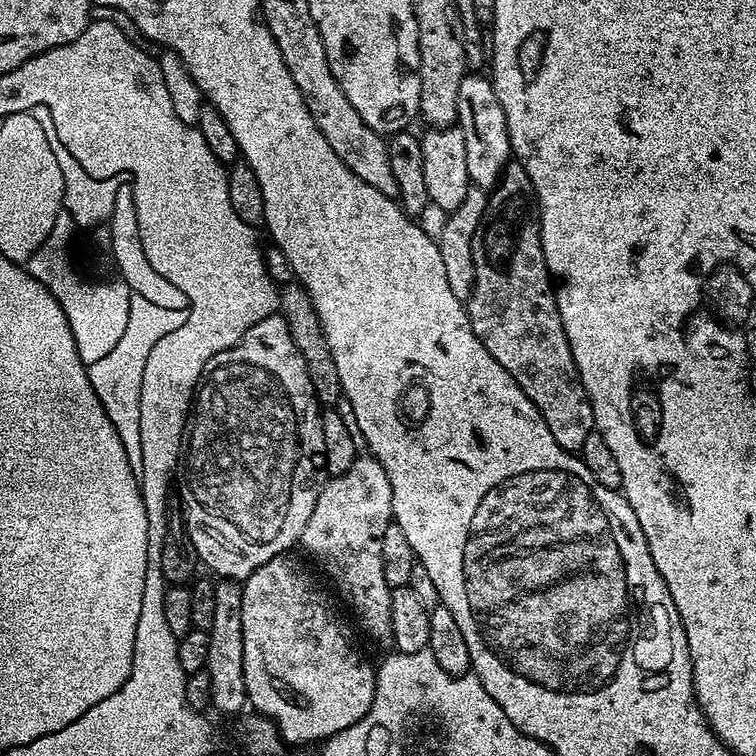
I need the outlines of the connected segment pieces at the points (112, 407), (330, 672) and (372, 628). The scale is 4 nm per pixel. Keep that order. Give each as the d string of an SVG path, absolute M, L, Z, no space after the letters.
M144 298L139 299L132 315L124 342L116 348L113 356L104 357L99 364L86 371L85 379L92 391L108 406L106 427L111 431L114 443L122 446L120 457L122 464L128 464L128 476L132 476L132 480L141 480L141 485L146 486L150 472L140 462L140 456L136 456L140 448L144 450L144 372L148 372L148 360L152 360L152 352L156 352L158 340L174 330L174 322L170 314Z
M292 554L275 556L270 562L262 562L262 566L254 569L242 582L242 662L244 663L244 677L246 678L246 690L248 691L248 704L259 715L267 716L276 723L280 732L281 741L288 744L308 744L311 740L323 742L329 736L336 736L342 730L354 726L370 710L374 698L374 686L376 685L376 668L362 653L356 649L354 641L348 637L340 616L336 613L334 605L328 601L328 596L316 585L314 577L308 573L308 568L300 560L295 560Z
M370 454L357 455L356 461L346 470L346 474L334 476L323 481L318 498L314 502L314 514L310 514L310 522L302 530L299 543L320 563L320 568L332 579L340 596L352 607L360 628L372 640L392 639L392 623L390 622L390 598L392 589L386 582L386 574L382 574L382 534L386 534L386 526L393 523L392 491L390 478L386 478L386 470Z

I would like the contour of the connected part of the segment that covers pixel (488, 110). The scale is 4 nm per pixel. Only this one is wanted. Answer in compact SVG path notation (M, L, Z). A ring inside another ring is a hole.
M466 74L462 78L462 86L458 86L456 118L458 127L462 130L462 138L466 138L466 170L473 185L491 190L496 187L504 168L508 165L512 147L502 102L498 102L498 94L491 79L487 75L480 75L484 74Z

